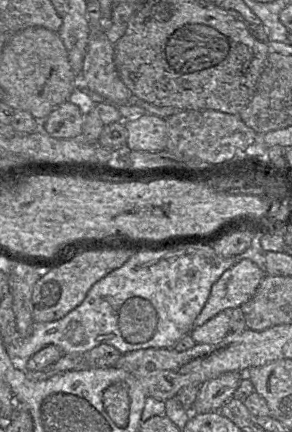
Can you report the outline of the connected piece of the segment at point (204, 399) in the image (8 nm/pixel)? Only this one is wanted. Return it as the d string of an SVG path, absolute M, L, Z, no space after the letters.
M226 372L204 382L200 386L192 413L219 411L233 397L243 375L240 372Z

